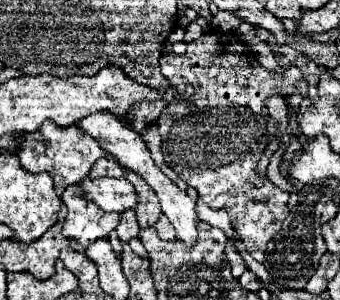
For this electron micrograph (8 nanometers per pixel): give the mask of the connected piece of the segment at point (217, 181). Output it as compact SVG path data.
M219 32L203 34L199 40L189 42L187 52L181 56L173 54L173 52L163 54L159 58L159 64L161 64L161 74L179 94L185 93L187 84L195 86L195 94L191 98L165 106L157 120L157 128L163 136L165 162L179 174L179 178L187 186L193 186L197 190L199 198L209 208L225 210L229 214L231 224L237 230L239 238L247 246L247 252L253 258L263 260L267 242L281 230L281 222L289 214L289 208L287 208L289 194L279 190L277 186L273 186L269 180L261 180L257 176L255 168L265 150L265 146L257 146L257 140L259 140L257 128L261 130L261 134L265 132L265 120L267 120L267 108L263 106L265 98L269 98L273 94L291 96L293 92L301 92L303 96L307 96L307 84L301 76L301 70L291 66L285 70L285 74L273 76L273 72L259 66L257 58L253 54L249 54L249 50L245 46L237 44L237 40L233 36L223 36Z

